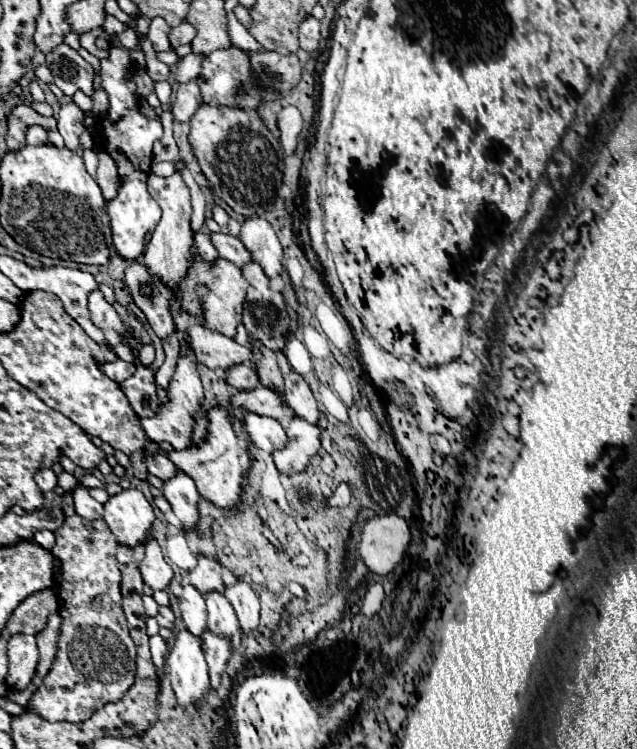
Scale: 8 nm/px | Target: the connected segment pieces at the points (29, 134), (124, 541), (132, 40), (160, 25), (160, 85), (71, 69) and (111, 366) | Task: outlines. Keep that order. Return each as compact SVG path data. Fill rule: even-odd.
M28 126L26 128L26 142L28 144L46 144L48 142L48 136L46 136L46 130L42 126Z
M122 490L104 504L104 522L122 546L144 544L154 524L154 512L140 490Z
M126 26L124 32L114 34L114 40L118 40L124 48L134 48L136 42L138 42L138 34L136 34L136 30L132 26Z
M152 18L150 20L148 40L154 44L156 52L168 52L168 50L172 50L168 34L170 34L170 26L162 18Z
M164 80L164 82L154 82L154 92L158 96L158 100L162 104L168 104L170 102L170 94L172 94L172 88L170 88L170 82Z
M60 44L56 52L50 52L46 56L46 66L54 76L54 84L64 94L74 94L76 90L82 90L86 96L94 96L94 86L92 86L94 70L70 46Z
M114 360L114 362L100 362L100 370L116 380L116 382L122 382L126 380L128 376L132 376L136 372L136 366L132 362L124 362L124 360Z

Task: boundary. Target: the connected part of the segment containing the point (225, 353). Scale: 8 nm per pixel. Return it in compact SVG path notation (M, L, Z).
M192 324L192 332L188 332L188 340L192 340L192 350L196 352L198 362L206 364L208 368L222 368L228 370L236 364L252 366L254 350L252 346L240 346L232 338L212 332L200 324Z

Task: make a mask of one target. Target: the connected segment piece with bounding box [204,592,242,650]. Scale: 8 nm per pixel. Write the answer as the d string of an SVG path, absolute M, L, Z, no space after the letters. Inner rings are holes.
M210 592L204 598L206 598L206 606L208 606L208 630L214 636L228 638L232 650L236 650L236 646L240 644L242 632L240 632L234 608L228 604L224 594L220 594L220 592Z

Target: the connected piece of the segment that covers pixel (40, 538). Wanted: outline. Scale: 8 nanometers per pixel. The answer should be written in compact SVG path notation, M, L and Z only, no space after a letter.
M41 530L35 533L34 541L42 547L51 550L55 544L55 536L49 530Z

